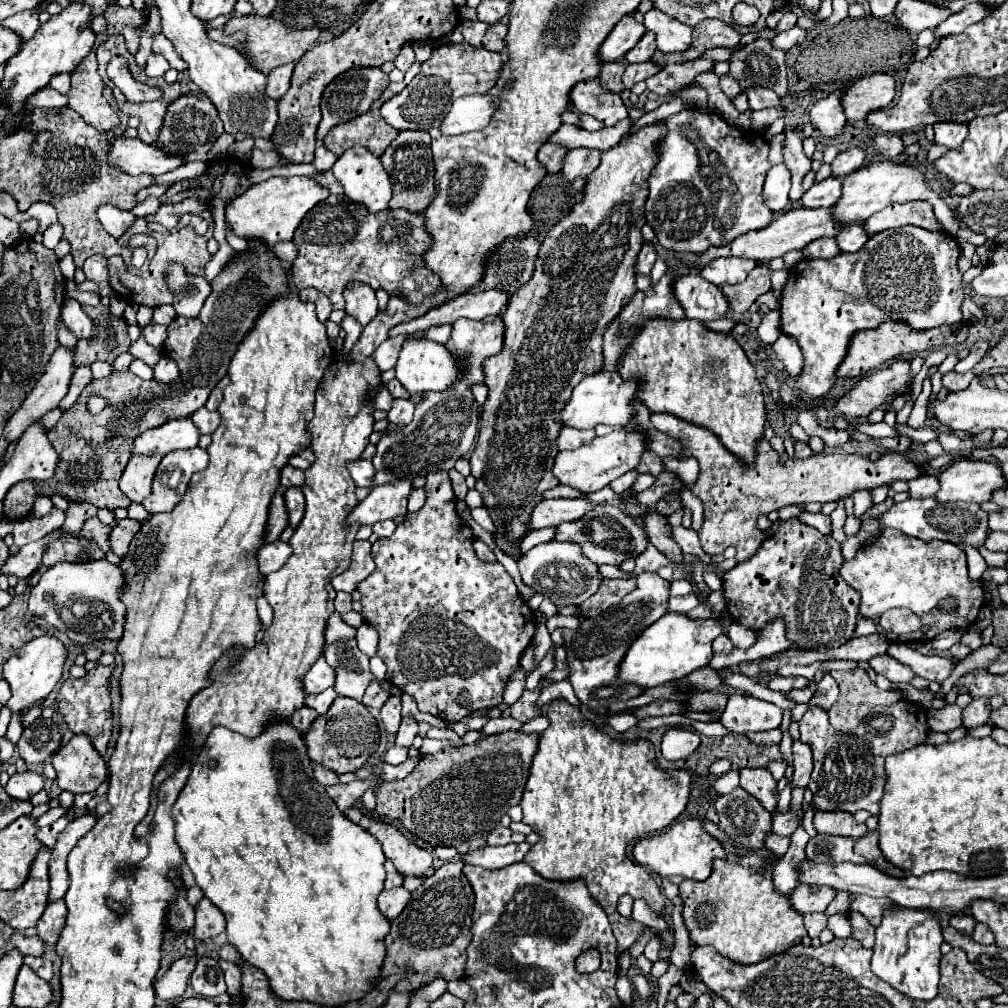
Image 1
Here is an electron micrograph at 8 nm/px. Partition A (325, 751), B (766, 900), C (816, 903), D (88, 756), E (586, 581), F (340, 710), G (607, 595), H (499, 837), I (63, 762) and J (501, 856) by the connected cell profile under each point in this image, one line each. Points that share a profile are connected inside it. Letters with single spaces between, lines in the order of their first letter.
A F
B
C
D I
E
G
H
J

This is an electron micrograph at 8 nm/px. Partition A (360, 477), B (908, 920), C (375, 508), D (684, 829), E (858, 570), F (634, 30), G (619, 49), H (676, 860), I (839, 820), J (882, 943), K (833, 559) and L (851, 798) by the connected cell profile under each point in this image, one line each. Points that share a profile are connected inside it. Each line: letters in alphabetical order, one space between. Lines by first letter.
A
B J
C
D H
E
F G
I
K
L

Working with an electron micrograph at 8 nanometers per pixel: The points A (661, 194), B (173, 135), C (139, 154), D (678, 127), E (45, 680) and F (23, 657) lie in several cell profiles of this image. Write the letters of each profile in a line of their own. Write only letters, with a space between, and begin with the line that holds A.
A D
B
C
E F

